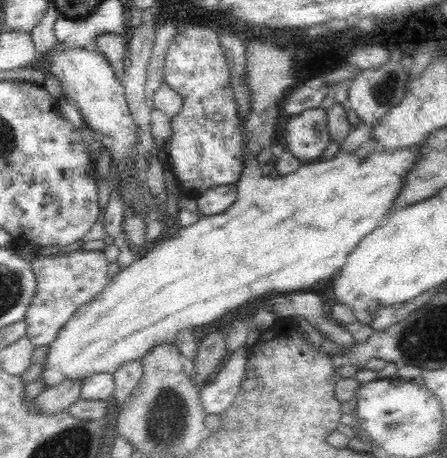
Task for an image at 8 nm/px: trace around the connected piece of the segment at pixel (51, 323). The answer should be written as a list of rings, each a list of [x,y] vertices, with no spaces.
[[[82,248],[63,255],[36,256],[31,267],[36,279],[36,294],[27,308],[27,337],[34,347],[49,345],[69,318],[108,284],[108,260],[104,251],[86,251]]]

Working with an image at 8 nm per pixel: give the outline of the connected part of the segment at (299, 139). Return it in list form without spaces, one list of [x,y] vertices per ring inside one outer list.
[[[309,109],[286,122],[286,144],[302,163],[322,156],[330,142],[326,110]]]

